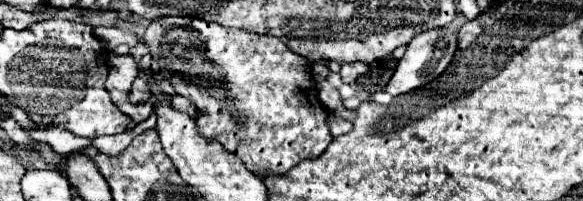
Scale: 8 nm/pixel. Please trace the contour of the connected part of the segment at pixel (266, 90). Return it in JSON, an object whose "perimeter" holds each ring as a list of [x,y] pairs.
{"perimeter":[[[160,17],[146,27],[146,33],[160,33],[156,43],[144,43],[152,55],[174,55],[174,49],[202,51],[200,63],[184,59],[186,63],[180,61],[184,67],[158,73],[198,107],[200,135],[216,139],[254,175],[286,173],[304,159],[316,159],[330,145],[330,111],[316,97],[312,63],[290,51],[282,39],[206,23],[200,17]]]}

